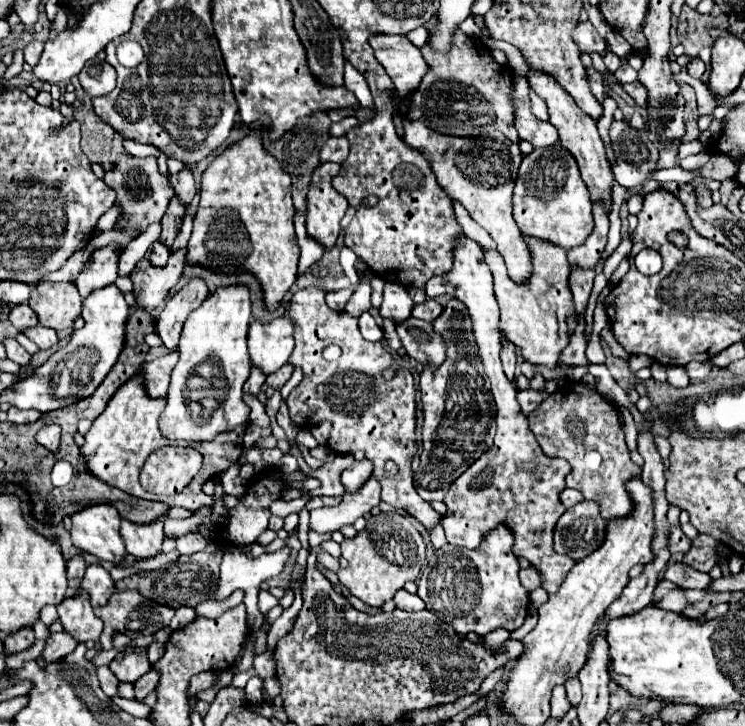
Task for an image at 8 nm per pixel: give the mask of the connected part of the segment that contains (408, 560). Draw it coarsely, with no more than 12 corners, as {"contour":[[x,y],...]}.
{"contour":[[379,513],[341,543],[339,581],[381,609],[425,565],[409,517]]}

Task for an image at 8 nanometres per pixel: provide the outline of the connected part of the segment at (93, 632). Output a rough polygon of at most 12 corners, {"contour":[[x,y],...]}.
{"contour":[[87,593],[65,599],[57,609],[63,629],[77,643],[99,639]]}

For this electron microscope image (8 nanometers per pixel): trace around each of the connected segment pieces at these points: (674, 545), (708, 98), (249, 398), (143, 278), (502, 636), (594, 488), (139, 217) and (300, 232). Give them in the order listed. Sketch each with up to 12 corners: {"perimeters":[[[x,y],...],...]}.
{"perimeters":[[[671,527],[671,553],[687,553],[691,539],[679,529]],[[687,72],[674,74],[675,81],[691,85],[700,115],[711,115],[717,106],[706,84]],[[243,394],[252,425],[266,428],[270,419],[256,396]],[[187,247],[167,267],[135,271],[137,307],[153,311],[181,279]],[[493,631],[483,643],[495,649],[509,639],[509,631]],[[567,381],[529,413],[543,453],[605,521],[633,513],[619,413]],[[121,155],[105,183],[119,229],[159,223],[173,197],[157,159]],[[305,211],[295,217],[297,241],[301,247],[299,275],[311,271],[321,259],[323,247],[307,237]]]}

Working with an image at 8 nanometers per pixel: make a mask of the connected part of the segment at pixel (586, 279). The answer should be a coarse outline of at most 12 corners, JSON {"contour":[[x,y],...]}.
{"contour":[[571,269],[569,285],[577,315],[585,313],[593,269]]}

